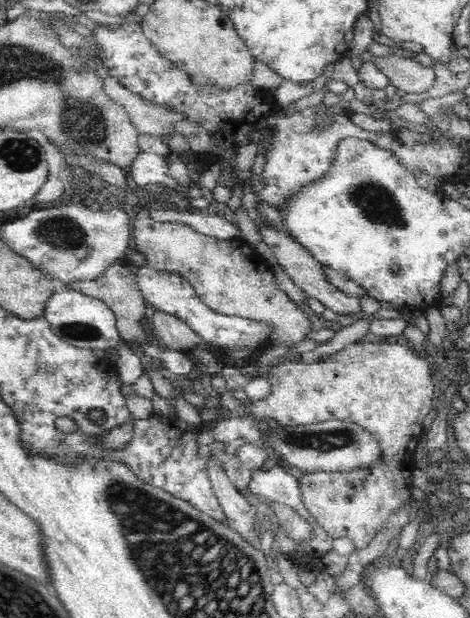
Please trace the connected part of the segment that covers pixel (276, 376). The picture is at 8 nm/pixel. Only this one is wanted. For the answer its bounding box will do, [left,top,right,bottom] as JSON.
[241,342,434,549]

